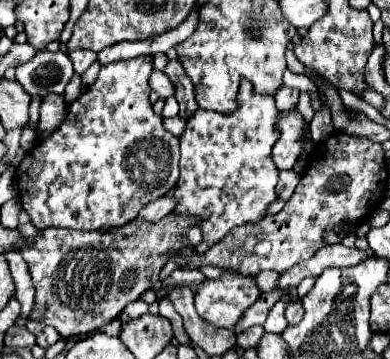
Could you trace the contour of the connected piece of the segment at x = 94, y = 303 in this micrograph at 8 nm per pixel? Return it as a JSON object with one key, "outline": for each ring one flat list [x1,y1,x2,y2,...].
{"outline":[[169,214,155,224,131,220,125,226,97,232,39,230,21,246,35,288,35,306,29,318,53,326,63,338,97,332,143,292,159,288,159,272,167,258,181,248,191,248,185,234,195,224,191,216]]}

